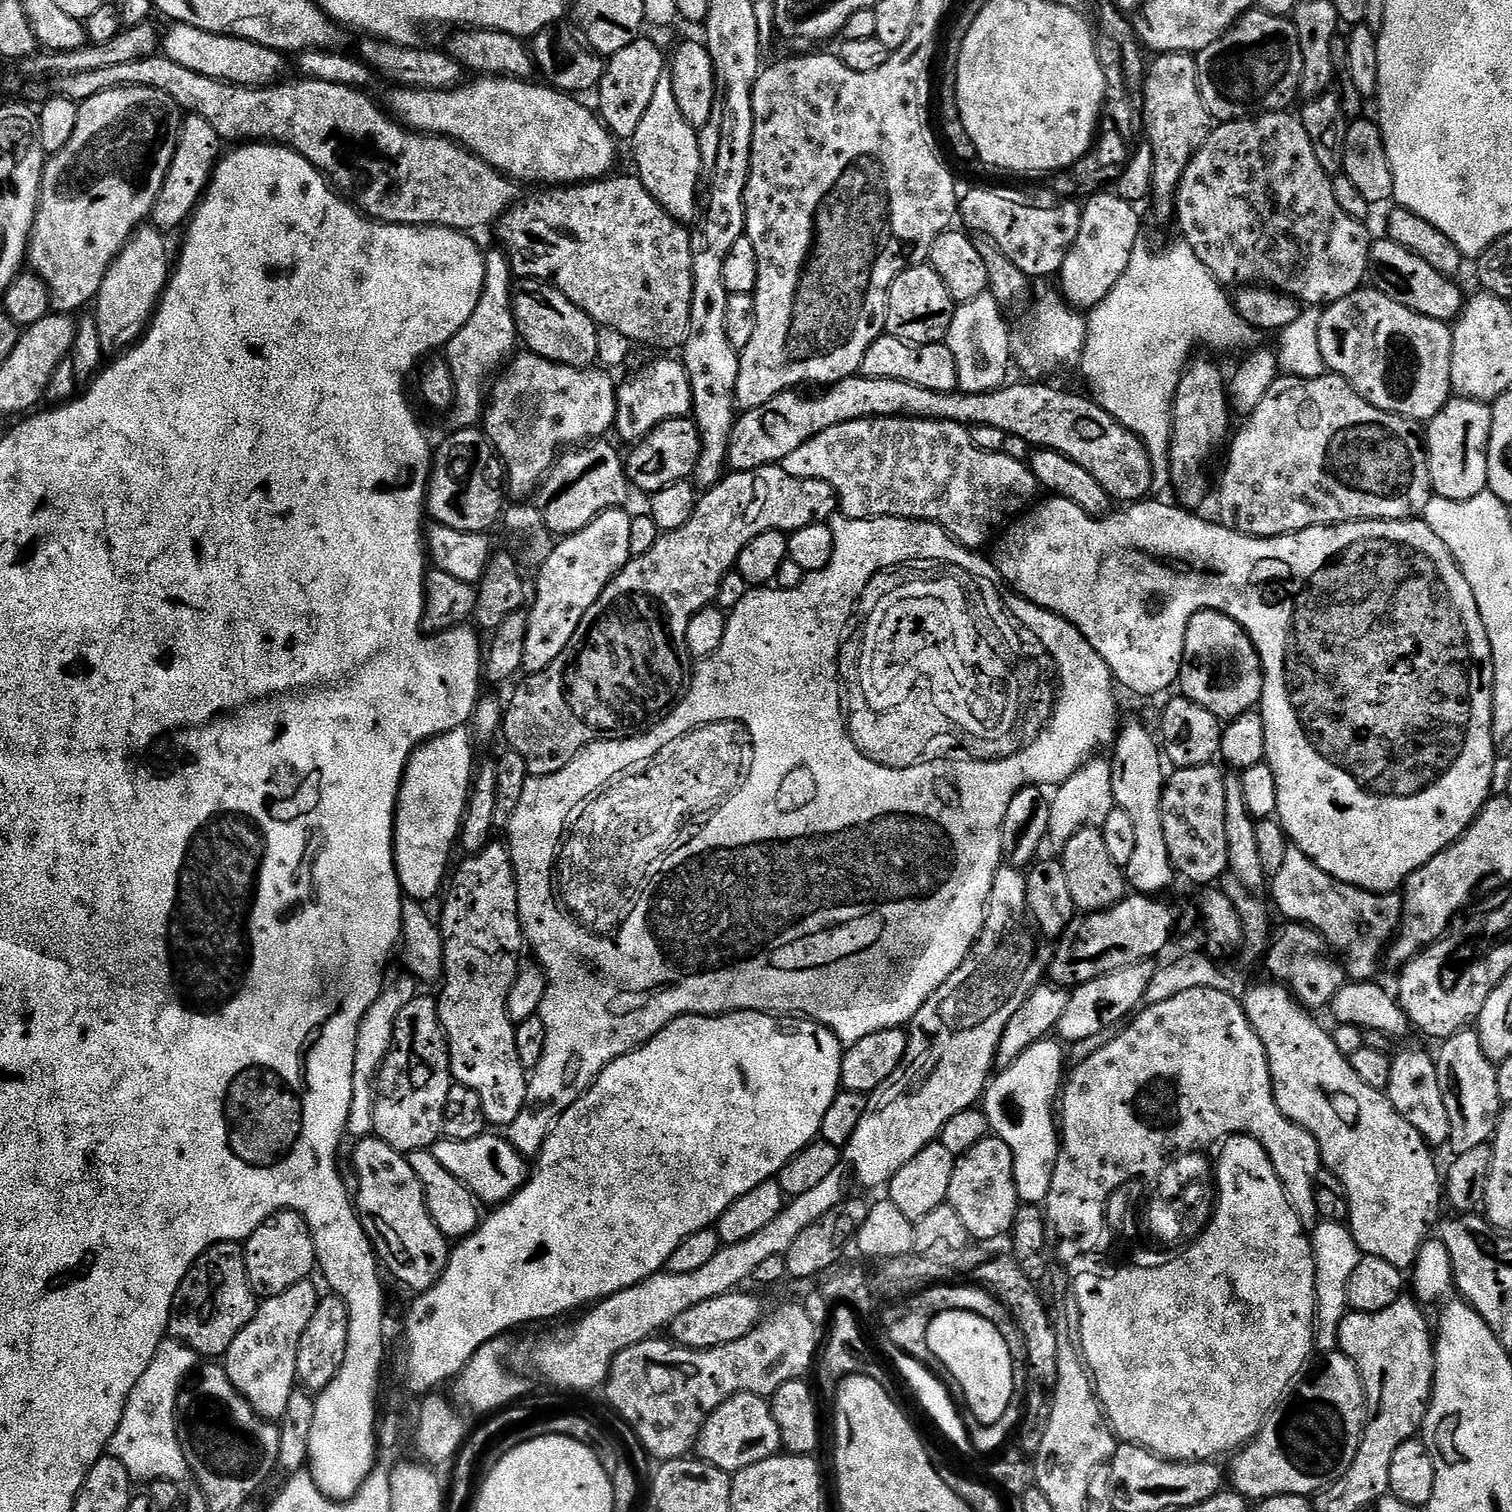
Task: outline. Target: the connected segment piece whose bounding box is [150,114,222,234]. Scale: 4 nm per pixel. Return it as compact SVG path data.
M185 115L180 122L180 137L174 150L174 158L170 162L170 170L166 170L166 182L162 182L162 190L158 190L158 202L154 202L154 210L150 217L151 227L171 234L175 228L183 229L192 219L192 213L204 198L204 192L211 182L216 166L222 159L222 141L218 130L206 122L206 118Z

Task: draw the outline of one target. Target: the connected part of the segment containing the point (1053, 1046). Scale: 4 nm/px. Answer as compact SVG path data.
M1045 1038L1030 1045L1009 1068L989 1083L982 1097L982 1110L988 1119L989 1129L1002 1138L1002 1142L1010 1146L1010 1154L1014 1154L1016 1189L1021 1201L1026 1204L1043 1205L1047 1201L1050 1178L1060 1153L1054 1105L1061 1095L1062 1081L1066 1076L1063 1047L1065 1045L1056 1038Z

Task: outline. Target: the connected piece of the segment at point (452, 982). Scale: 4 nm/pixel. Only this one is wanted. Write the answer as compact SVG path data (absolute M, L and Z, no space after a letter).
M499 842L463 858L460 869L451 873L444 909L440 916L438 912L444 939L440 1024L448 1039L453 1081L478 1090L489 1125L507 1126L518 1118L526 1102L529 1078L518 1058L518 1046L514 1046L516 1025L508 1013L510 986L514 986L522 963L520 951L526 948L518 914L516 871L511 852Z

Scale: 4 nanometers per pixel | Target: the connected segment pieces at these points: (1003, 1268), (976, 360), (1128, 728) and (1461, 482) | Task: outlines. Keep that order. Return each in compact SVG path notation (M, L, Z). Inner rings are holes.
M1010 1254L991 1258L984 1266L976 1268L972 1275L977 1285L989 1288L993 1295L1007 1306L1027 1342L1029 1379L1041 1389L1051 1390L1057 1384L1057 1332L1050 1310L1040 1298L1035 1281L1027 1278Z
M989 291L978 294L978 298L970 298L970 302L957 304L946 343L958 366L959 391L970 394L992 392L1009 383L1008 367L1011 369L1014 364L1012 332L1004 312L1005 309Z
M1140 720L1123 721L1119 729L1116 743L1114 745L1116 753L1110 756L1112 766L1112 781L1114 782L1114 802L1118 808L1126 810L1130 814L1130 823L1134 826L1134 839L1138 841L1138 846L1134 846L1134 855L1124 868L1126 884L1133 893L1145 896L1155 896L1164 894L1164 891L1172 884L1172 879L1177 879L1178 873L1172 866L1170 850L1166 850L1166 838L1162 835L1162 794L1164 793L1164 781L1166 779L1166 760L1162 755L1161 745L1157 737Z
M1449 399L1439 414L1427 421L1426 451L1435 495L1465 500L1488 491L1488 443L1491 429L1492 409L1480 400Z

